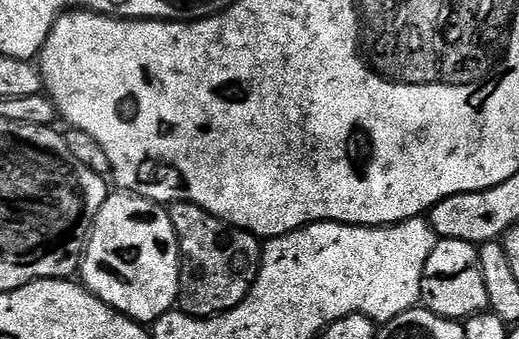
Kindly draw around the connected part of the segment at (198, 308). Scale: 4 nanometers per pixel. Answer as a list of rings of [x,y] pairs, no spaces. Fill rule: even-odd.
[[[193,203],[171,204],[167,213],[180,246],[179,310],[198,319],[210,319],[237,307],[250,293],[260,272],[261,240],[223,223]]]

